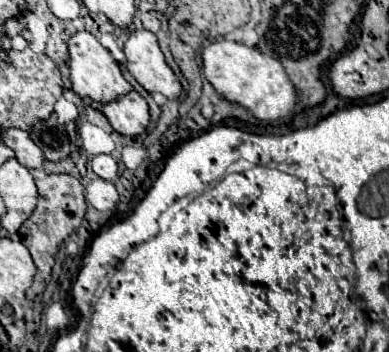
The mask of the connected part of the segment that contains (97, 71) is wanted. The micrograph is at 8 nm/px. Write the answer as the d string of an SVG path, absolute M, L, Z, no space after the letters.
M77 32L69 40L69 78L71 78L75 94L79 94L81 98L89 96L99 102L109 102L121 94L131 92L131 84L123 78L119 64L89 32Z

